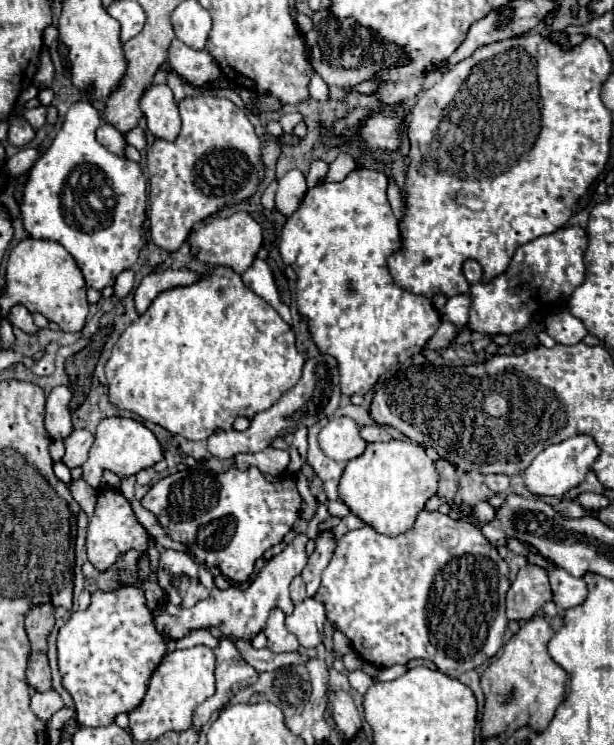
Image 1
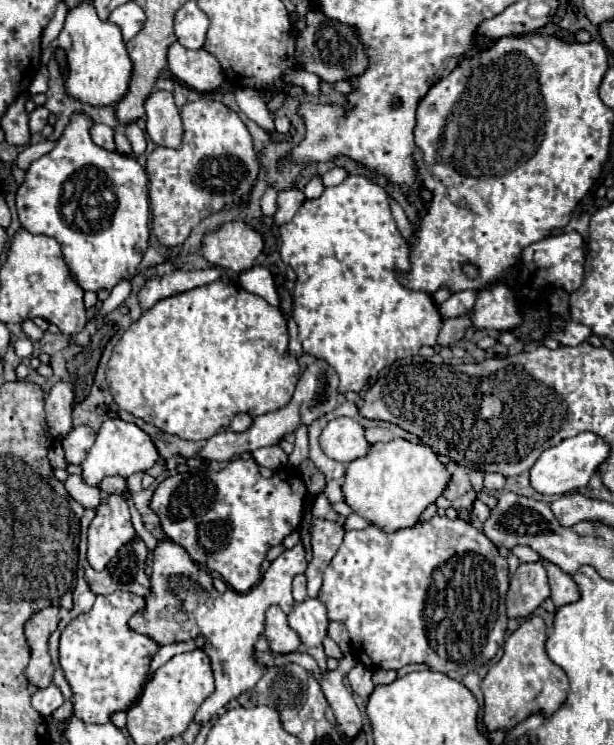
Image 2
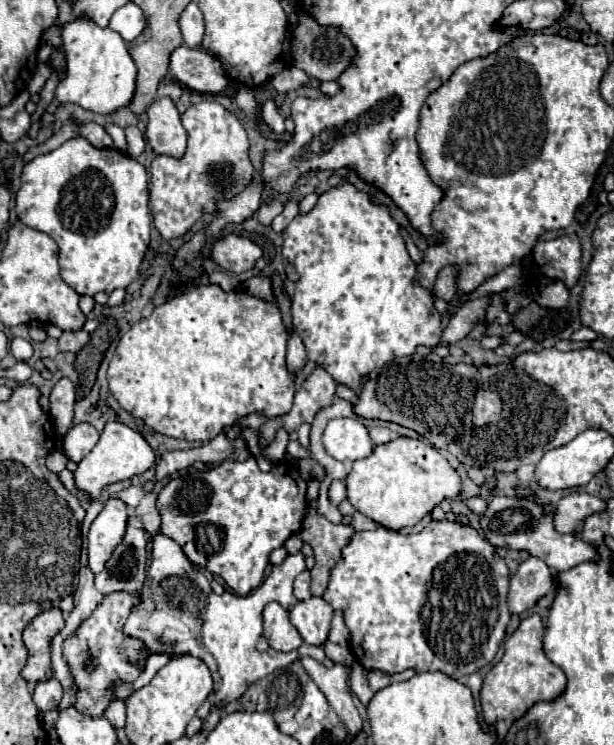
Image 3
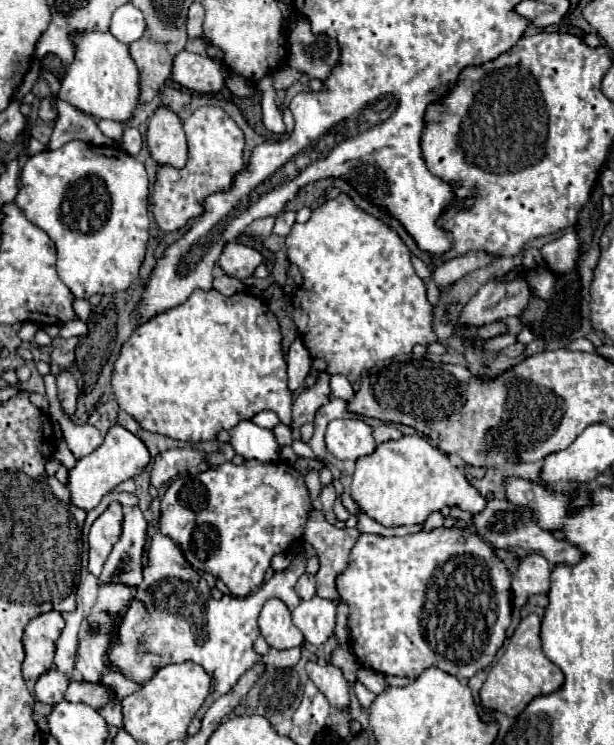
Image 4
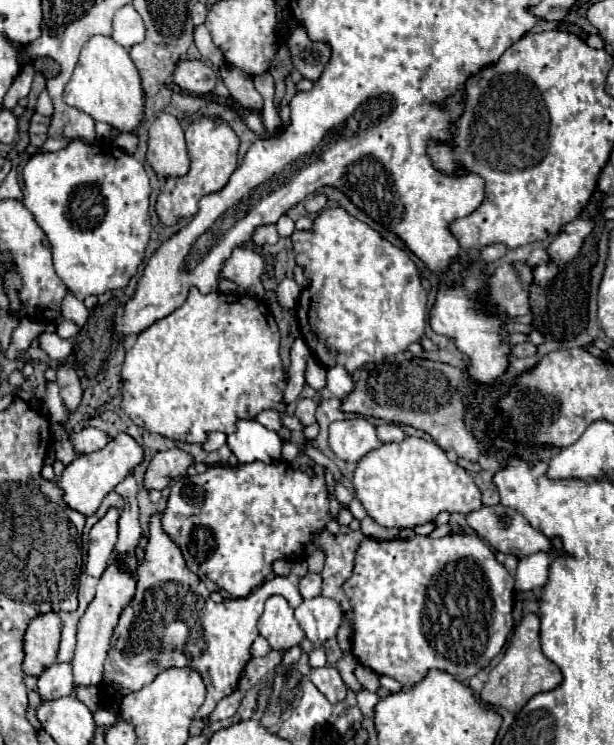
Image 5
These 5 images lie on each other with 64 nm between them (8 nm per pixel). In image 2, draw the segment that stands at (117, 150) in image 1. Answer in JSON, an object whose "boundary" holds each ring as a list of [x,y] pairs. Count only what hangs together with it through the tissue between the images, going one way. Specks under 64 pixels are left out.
{"boundary":[[[94,124],[90,128],[90,136],[94,140],[94,144],[98,144],[100,148],[106,148],[106,150],[116,150],[114,148],[114,130],[110,126],[104,126],[104,124]]]}

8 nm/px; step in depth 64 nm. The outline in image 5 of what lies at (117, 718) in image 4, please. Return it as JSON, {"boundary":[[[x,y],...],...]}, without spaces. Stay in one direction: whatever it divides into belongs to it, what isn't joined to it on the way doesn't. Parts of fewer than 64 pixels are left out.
{"boundary":[[[96,710],[92,716],[94,716],[94,724],[100,728],[104,728],[104,726],[112,724],[112,720],[116,720],[116,714],[112,714],[110,710]]]}

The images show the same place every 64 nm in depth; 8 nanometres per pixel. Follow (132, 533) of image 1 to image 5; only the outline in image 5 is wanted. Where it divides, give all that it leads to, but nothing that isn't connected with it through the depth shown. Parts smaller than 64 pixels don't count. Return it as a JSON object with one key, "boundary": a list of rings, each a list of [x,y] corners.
{"boundary":[[[110,508],[102,520],[94,524],[90,530],[88,542],[88,564],[86,572],[92,576],[100,576],[112,556],[118,538],[118,510]]]}

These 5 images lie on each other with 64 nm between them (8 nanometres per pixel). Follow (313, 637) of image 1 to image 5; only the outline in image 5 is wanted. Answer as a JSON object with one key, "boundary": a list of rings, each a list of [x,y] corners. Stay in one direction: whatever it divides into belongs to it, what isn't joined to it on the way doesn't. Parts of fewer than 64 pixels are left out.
{"boundary":[[[324,596],[304,600],[296,608],[294,616],[306,632],[306,638],[314,644],[322,644],[328,638],[334,638],[344,618],[340,604]]]}

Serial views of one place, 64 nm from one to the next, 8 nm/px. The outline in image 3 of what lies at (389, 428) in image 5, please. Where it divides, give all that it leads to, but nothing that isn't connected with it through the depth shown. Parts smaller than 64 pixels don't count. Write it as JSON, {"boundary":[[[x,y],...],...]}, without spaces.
{"boundary":[[[376,426],[376,428],[370,430],[370,438],[372,438],[374,444],[384,444],[384,442],[390,442],[390,440],[398,438],[398,434],[388,430],[388,428],[384,428],[384,426]]]}

